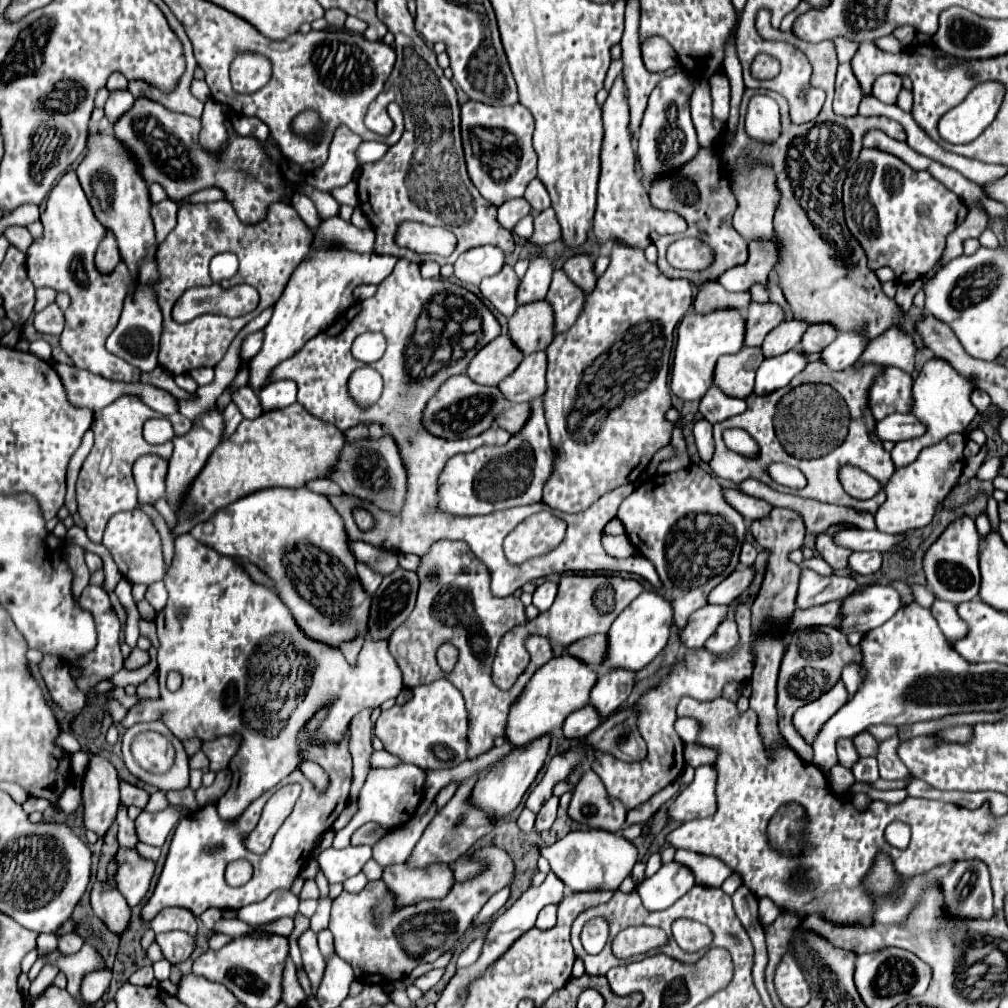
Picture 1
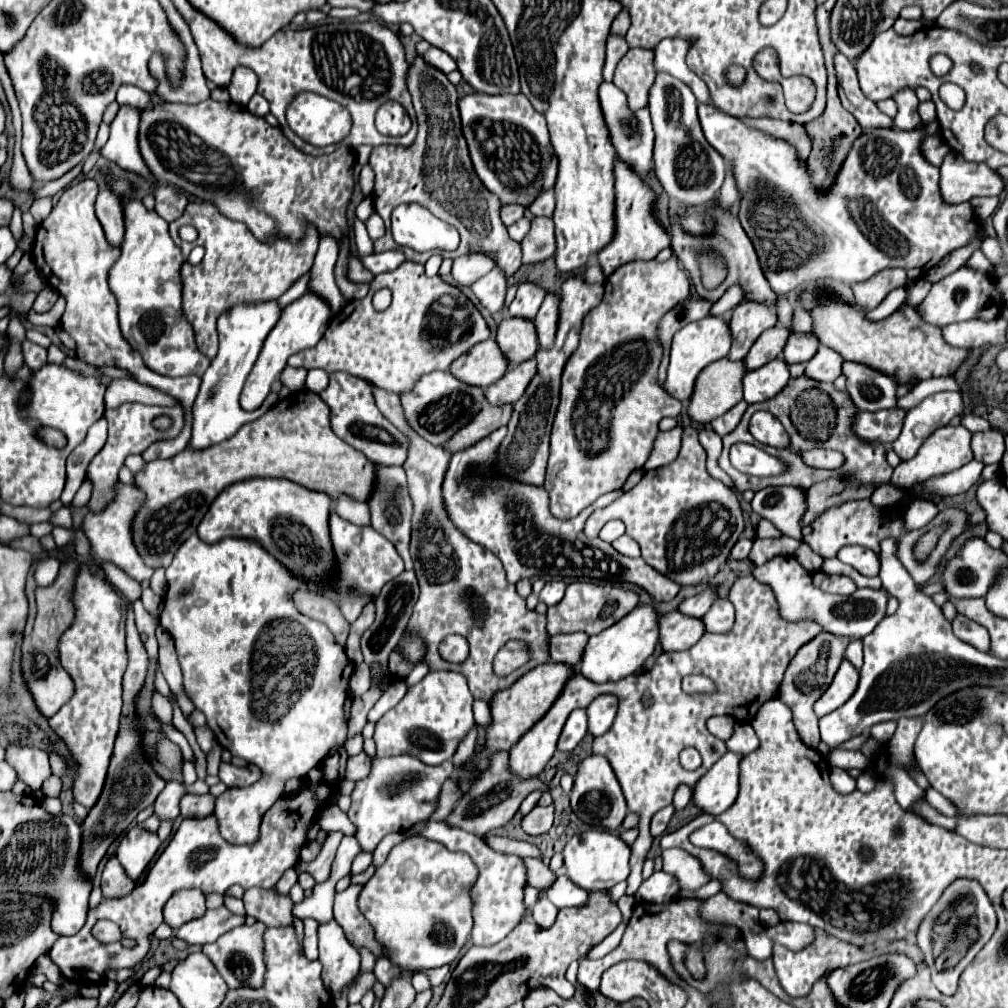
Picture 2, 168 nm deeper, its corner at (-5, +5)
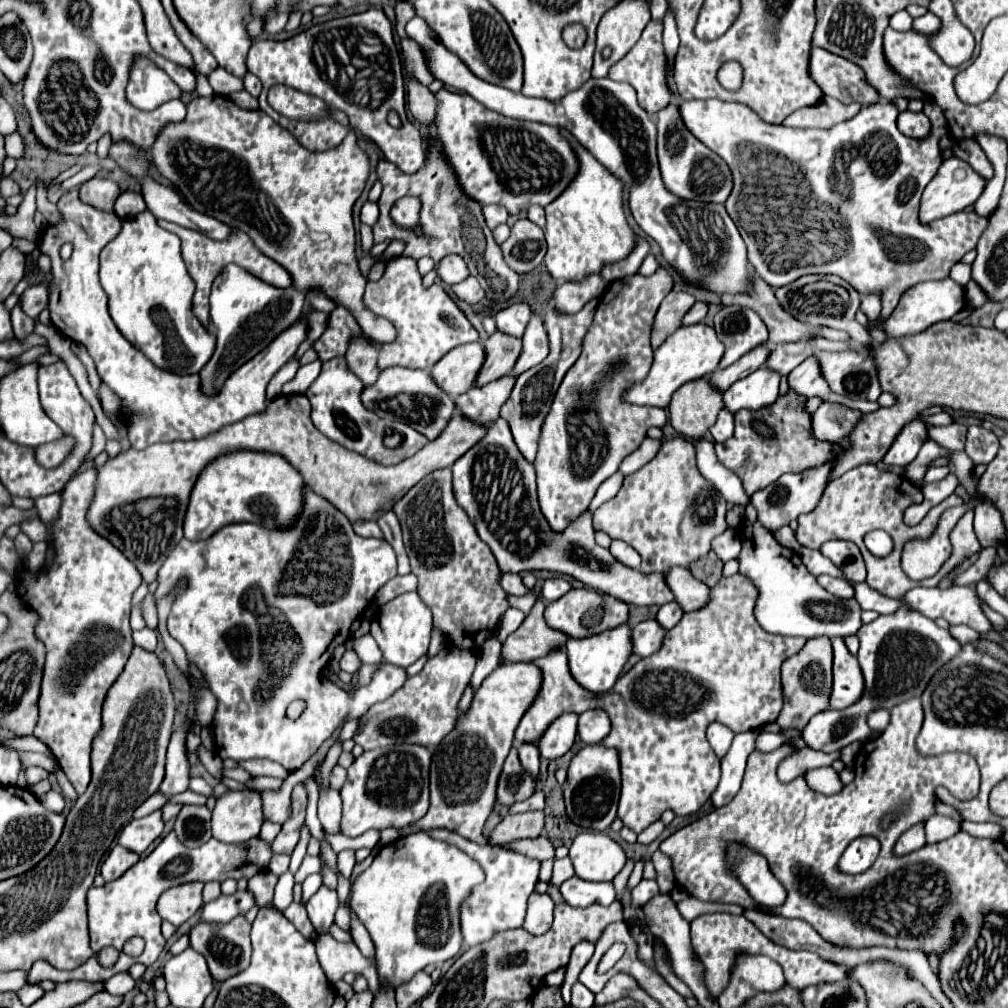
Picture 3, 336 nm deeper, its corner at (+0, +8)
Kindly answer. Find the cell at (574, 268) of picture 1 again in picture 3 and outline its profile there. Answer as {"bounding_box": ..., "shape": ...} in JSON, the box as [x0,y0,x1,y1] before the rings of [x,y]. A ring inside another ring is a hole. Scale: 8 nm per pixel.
{"bounding_box":[501,297,597,463],"shape":[[[593,297],[581,311],[577,313],[561,313],[555,307],[549,307],[543,323],[549,335],[549,355],[535,367],[531,367],[529,371],[521,373],[517,377],[517,383],[513,387],[511,397],[505,401],[505,405],[501,407],[501,417],[509,423],[511,433],[513,433],[513,441],[517,445],[517,449],[521,451],[521,455],[533,463],[535,455],[537,455],[537,445],[539,445],[539,435],[541,435],[541,427],[543,427],[543,419],[551,409],[553,397],[557,393],[557,387],[565,375],[565,371],[577,361],[579,353],[581,353],[581,343],[585,337],[585,331],[589,329],[591,321],[593,321],[593,313],[597,307],[597,297]]]}

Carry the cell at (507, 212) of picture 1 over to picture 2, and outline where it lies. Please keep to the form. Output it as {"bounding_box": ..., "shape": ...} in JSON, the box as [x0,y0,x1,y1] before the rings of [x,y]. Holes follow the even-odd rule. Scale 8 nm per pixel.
{"bounding_box":[500,204,524,226],"shape":[[[506,204],[500,208],[500,220],[504,222],[504,226],[518,222],[522,216],[524,216],[524,206],[520,204]]]}

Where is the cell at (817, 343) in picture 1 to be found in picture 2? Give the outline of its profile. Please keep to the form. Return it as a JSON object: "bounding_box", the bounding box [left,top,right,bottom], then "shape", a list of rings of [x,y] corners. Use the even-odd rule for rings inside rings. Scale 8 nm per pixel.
{"bounding_box":[782,332,818,366],"shape":[[[794,332],[790,334],[786,346],[784,346],[784,352],[782,352],[782,358],[788,366],[792,364],[804,364],[808,362],[816,352],[818,352],[818,338],[814,334],[800,334],[800,332]]]}

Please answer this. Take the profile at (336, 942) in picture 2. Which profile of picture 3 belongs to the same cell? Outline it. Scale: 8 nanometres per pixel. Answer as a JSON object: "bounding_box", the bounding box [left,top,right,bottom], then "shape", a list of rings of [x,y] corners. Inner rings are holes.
{"bounding_box":[305,887,339,935],"shape":[[[321,887],[321,891],[317,891],[317,895],[313,895],[313,899],[309,899],[305,909],[307,909],[307,915],[309,915],[317,935],[329,933],[329,927],[333,925],[337,907],[339,907],[337,893],[329,891],[325,887]]]}

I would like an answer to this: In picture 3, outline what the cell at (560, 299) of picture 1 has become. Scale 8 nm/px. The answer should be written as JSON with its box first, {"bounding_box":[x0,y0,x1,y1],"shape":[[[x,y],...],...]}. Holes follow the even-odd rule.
{"bounding_box":[513,313,549,375],"shape":[[[531,313],[531,321],[523,335],[523,351],[513,367],[513,375],[521,375],[529,367],[535,367],[537,363],[541,363],[547,357],[547,351],[549,351],[549,343],[547,343],[543,319],[541,315]]]}

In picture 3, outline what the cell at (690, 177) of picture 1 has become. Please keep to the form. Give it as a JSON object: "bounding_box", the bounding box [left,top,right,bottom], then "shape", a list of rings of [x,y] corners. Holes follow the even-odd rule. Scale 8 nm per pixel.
{"bounding_box":[719,273,817,345],"shape":[[[753,273],[751,277],[751,291],[749,293],[721,293],[719,299],[723,305],[741,305],[741,307],[751,307],[761,315],[769,329],[769,343],[779,345],[779,343],[791,343],[799,339],[811,339],[817,335],[815,329],[809,329],[807,325],[799,323],[793,319],[783,307],[777,303],[777,297],[773,293],[773,287],[769,287],[761,277]]]}

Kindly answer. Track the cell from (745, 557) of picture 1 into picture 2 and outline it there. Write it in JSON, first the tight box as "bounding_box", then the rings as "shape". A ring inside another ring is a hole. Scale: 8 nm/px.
{"bounding_box":[730,538,752,560],"shape":[[[740,538],[740,540],[734,544],[734,548],[732,548],[730,554],[732,554],[736,560],[744,560],[744,558],[748,558],[750,550],[752,550],[752,540],[750,540],[750,538]]]}

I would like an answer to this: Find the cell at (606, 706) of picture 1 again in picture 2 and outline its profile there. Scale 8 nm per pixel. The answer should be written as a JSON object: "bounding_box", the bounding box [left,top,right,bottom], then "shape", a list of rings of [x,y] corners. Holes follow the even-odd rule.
{"bounding_box":[588,694,618,736],"shape":[[[602,694],[598,696],[590,706],[588,706],[588,734],[592,736],[602,736],[610,730],[614,724],[614,716],[618,710],[618,698],[612,694]]]}

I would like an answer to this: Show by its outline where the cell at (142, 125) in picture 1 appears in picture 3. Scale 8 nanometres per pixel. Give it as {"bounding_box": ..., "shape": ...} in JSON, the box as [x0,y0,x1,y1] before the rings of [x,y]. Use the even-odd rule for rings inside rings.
{"bounding_box":[149,95,395,343],"shape":[[[211,95],[189,101],[185,119],[167,123],[157,133],[149,153],[153,167],[179,189],[179,193],[195,211],[247,233],[259,251],[289,269],[293,283],[301,291],[319,287],[337,305],[353,309],[357,323],[365,335],[371,335],[371,339],[381,343],[395,339],[395,331],[387,319],[381,319],[361,307],[361,295],[367,281],[361,275],[355,257],[355,229],[351,221],[351,209],[365,189],[369,161],[359,149],[353,131],[341,141],[341,145],[321,153],[311,153],[263,111],[247,111],[223,95]]]}

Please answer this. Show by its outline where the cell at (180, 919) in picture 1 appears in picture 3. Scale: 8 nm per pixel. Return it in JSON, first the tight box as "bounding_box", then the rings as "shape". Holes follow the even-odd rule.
{"bounding_box":[157,883,201,927],"shape":[[[183,883],[177,887],[167,889],[157,903],[159,915],[173,923],[175,927],[183,925],[189,917],[193,917],[201,909],[201,883]]]}

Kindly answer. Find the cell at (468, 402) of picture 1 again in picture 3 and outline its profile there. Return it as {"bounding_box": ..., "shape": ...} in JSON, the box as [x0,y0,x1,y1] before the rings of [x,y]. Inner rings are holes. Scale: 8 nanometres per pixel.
{"bounding_box":[363,367,457,441],"shape":[[[389,367],[381,371],[377,383],[373,387],[363,389],[363,405],[385,417],[385,419],[397,419],[421,435],[425,435],[429,441],[437,439],[441,431],[447,427],[453,413],[457,413],[455,401],[435,383],[429,371],[425,369],[409,369],[409,367]]]}

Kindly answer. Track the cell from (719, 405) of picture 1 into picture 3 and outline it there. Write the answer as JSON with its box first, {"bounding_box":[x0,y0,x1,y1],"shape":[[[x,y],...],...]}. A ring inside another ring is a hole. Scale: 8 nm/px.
{"bounding_box":[709,409,733,441],"shape":[[[723,409],[719,413],[719,417],[717,417],[717,423],[709,431],[711,431],[711,435],[713,435],[715,441],[729,439],[733,435],[733,413],[727,411],[727,409]]]}

